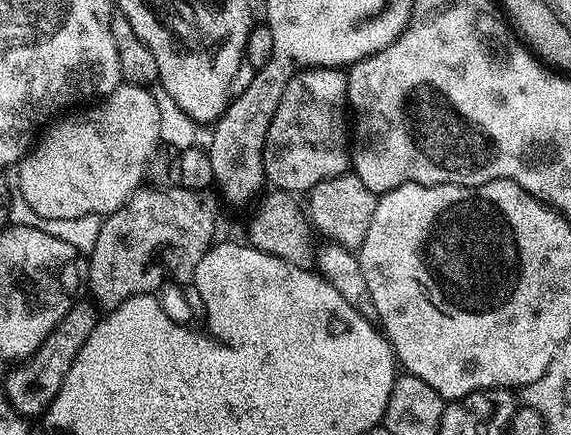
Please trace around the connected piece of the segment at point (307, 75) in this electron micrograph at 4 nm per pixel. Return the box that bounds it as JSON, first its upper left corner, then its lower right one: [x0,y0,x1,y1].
[264,68,350,194]

